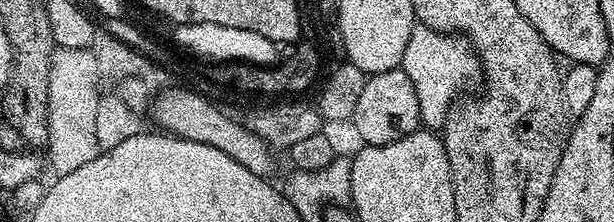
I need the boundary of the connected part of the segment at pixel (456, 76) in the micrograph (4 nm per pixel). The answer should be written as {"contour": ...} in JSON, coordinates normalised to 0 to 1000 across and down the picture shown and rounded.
{"contour":[[[684,108],[673,122],[651,293],[669,360],[669,378],[676,378],[686,491],[686,550],[699,577],[723,572],[725,541],[739,473],[738,437],[756,387],[767,383],[770,347],[775,333],[779,347],[780,333],[777,252],[759,176],[736,153],[717,153],[712,135]]]}

